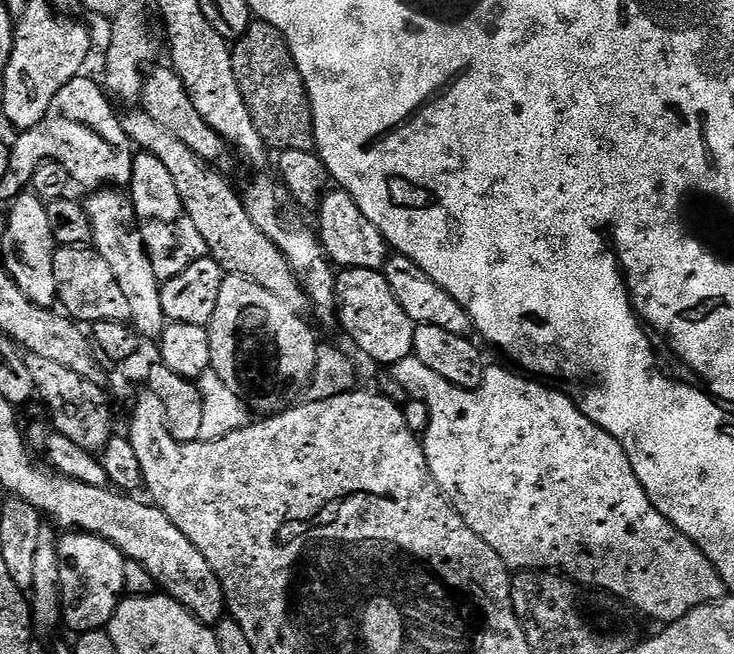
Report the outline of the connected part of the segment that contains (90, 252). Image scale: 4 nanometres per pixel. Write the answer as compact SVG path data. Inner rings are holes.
M66 244L57 247L56 253L54 254L54 278L56 279L56 294L59 303L62 305L63 311L67 315L71 316L73 320L77 322L95 322L98 320L123 320L125 322L131 321L132 315L130 314L130 302L126 299L126 294L122 294L122 286L118 286L118 278L114 278L114 270L110 270L109 263L106 262L106 258L102 258L100 253L96 251L95 247L92 246L81 246L79 244Z

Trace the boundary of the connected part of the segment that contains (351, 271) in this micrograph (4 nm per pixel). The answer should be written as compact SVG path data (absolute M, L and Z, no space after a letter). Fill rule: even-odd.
M345 268L339 273L336 282L336 298L338 301L338 324L339 327L344 327L344 332L369 356L372 360L377 360L380 364L385 364L385 366L391 366L402 362L402 358L413 355L412 347L414 346L414 330L416 325L412 323L412 319L406 314L406 310L402 308L398 302L398 298L394 296L394 290L390 288L390 282L384 277L383 271L377 270L375 268Z

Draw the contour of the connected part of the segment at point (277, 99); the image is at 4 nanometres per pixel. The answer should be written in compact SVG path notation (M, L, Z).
M254 22L248 27L246 34L242 34L242 38L231 45L231 49L234 74L238 78L242 98L265 145L280 152L313 151L316 147L316 131L312 103L308 100L302 74L280 31L272 24Z

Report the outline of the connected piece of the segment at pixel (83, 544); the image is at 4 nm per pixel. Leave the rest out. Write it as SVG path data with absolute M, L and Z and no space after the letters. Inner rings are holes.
M69 531L58 540L58 551L65 569L72 571L76 588L65 587L62 592L62 620L76 634L107 629L124 591L124 553L115 545L93 532Z

